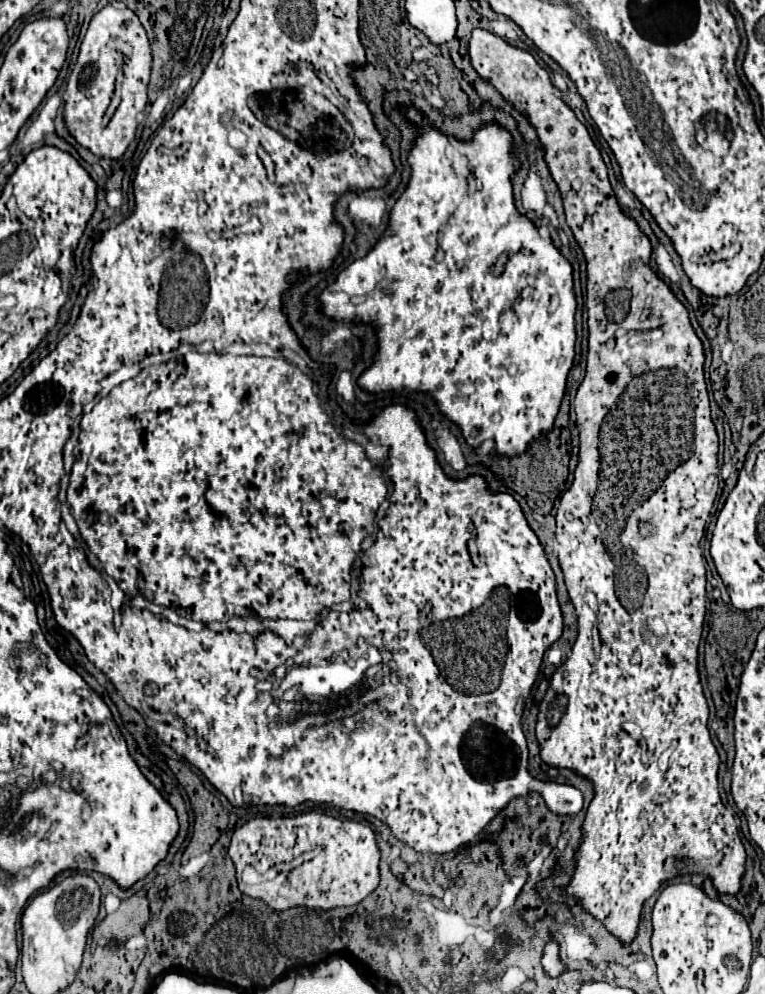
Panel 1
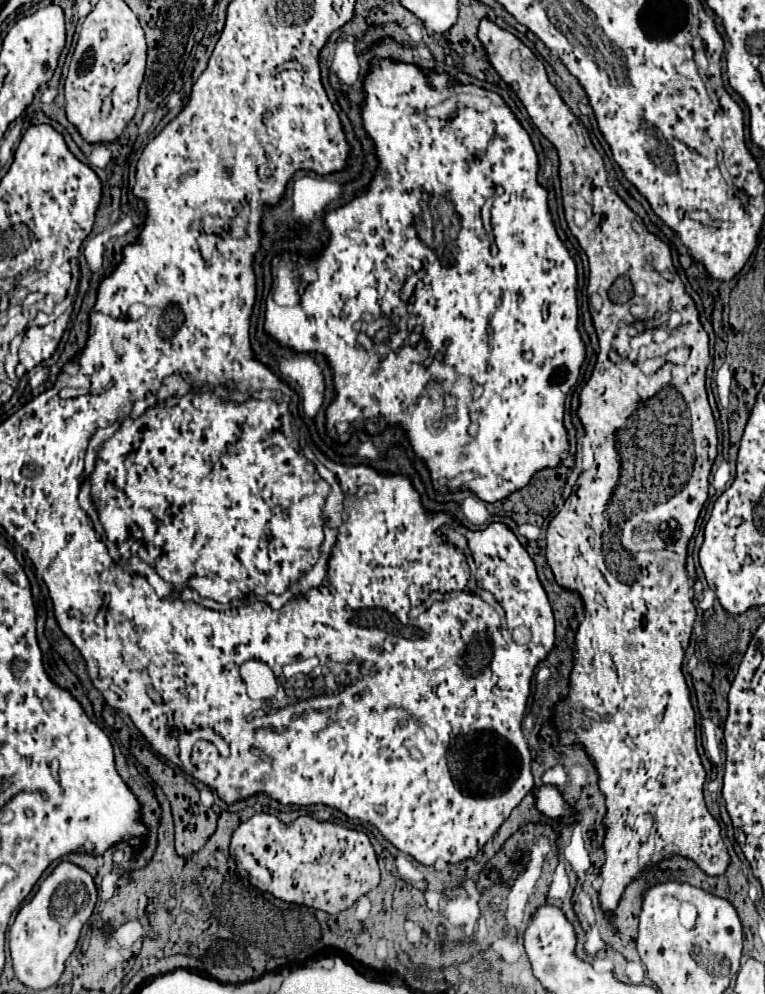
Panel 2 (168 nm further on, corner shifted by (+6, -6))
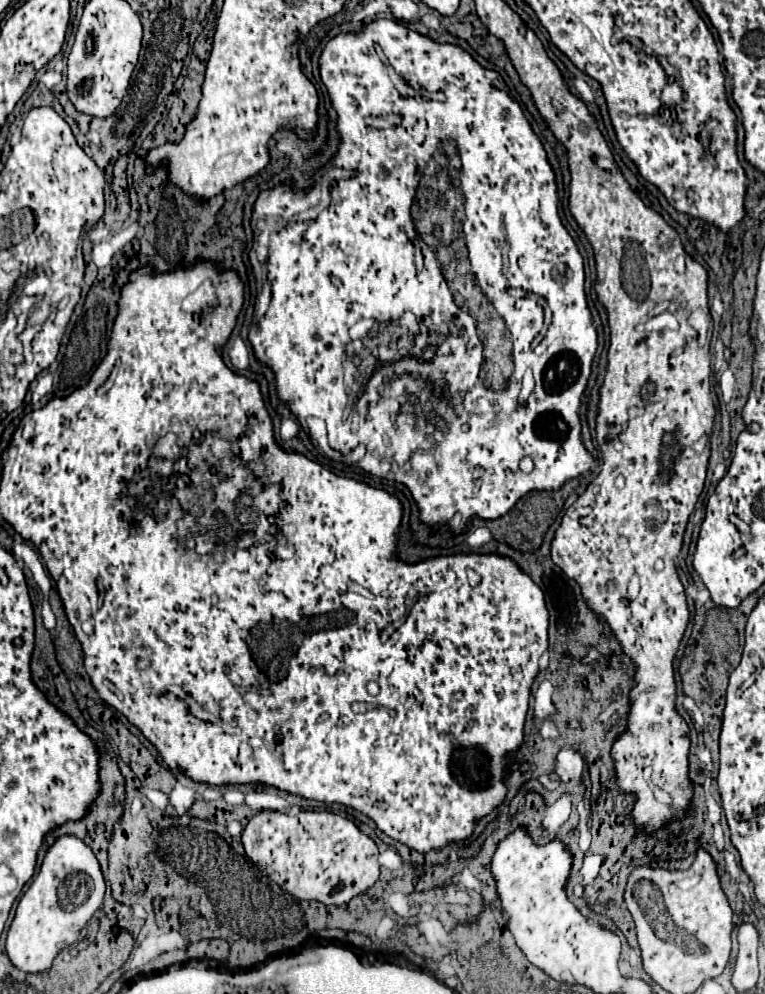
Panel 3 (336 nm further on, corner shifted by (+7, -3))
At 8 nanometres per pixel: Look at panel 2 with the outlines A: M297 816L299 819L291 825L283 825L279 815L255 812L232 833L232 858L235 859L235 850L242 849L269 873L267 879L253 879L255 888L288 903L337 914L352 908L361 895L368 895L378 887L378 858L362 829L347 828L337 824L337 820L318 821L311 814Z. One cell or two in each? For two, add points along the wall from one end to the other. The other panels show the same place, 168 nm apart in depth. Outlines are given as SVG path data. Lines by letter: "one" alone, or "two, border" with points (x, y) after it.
A: one

